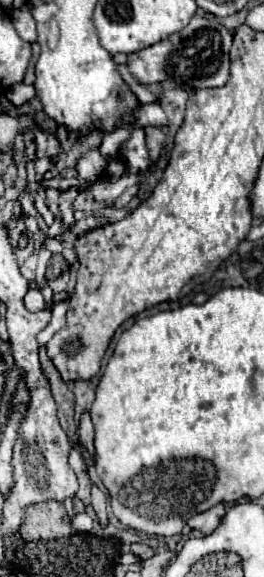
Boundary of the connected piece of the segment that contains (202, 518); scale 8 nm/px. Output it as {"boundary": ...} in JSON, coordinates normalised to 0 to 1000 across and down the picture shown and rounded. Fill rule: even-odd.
{"boundary":[[[826,872],[826,875],[811,875],[811,879],[788,882],[788,886],[765,886],[765,889],[727,893],[727,896],[712,899],[712,910],[720,910],[727,917],[758,920],[765,927],[795,927],[795,924],[826,913],[826,906],[833,906],[841,896],[848,896],[848,875]]]}

